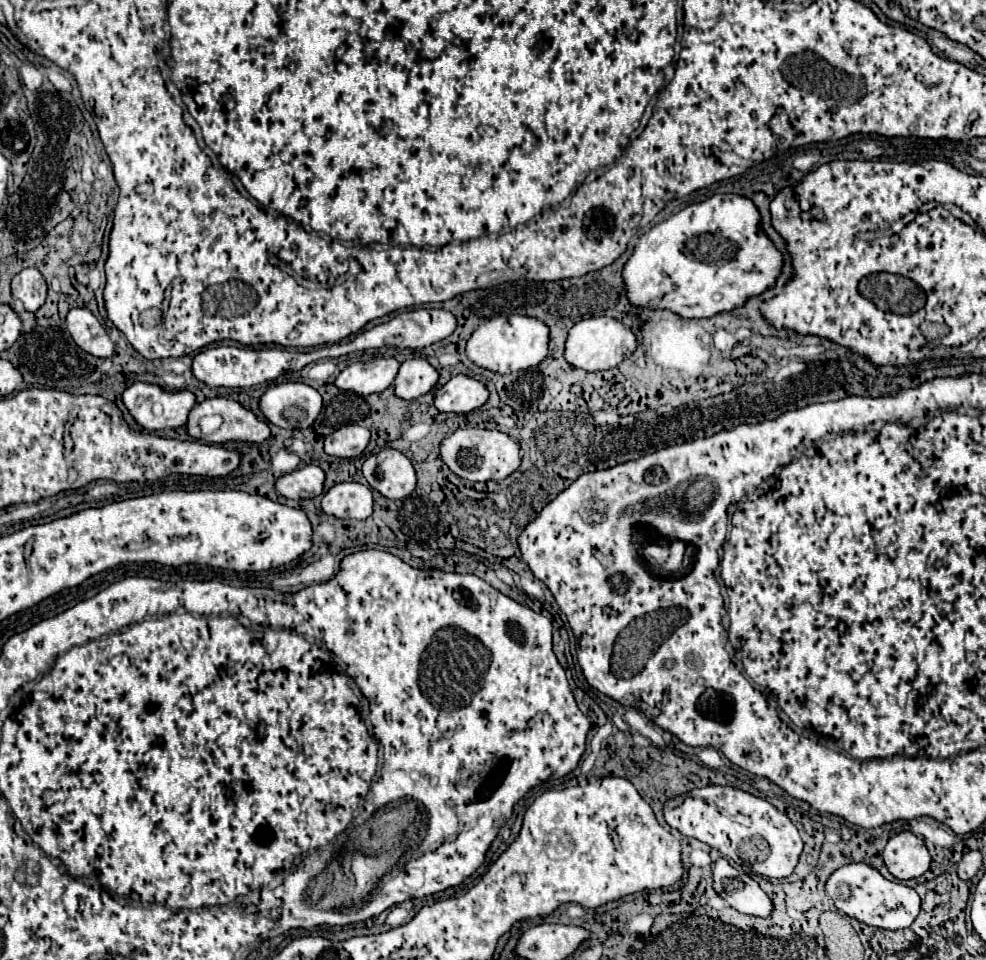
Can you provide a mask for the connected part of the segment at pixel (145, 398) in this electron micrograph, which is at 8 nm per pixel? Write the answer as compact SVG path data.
M136 382L126 388L122 400L136 422L146 430L184 426L188 422L190 410L196 406L196 396L190 390L168 392L146 382Z

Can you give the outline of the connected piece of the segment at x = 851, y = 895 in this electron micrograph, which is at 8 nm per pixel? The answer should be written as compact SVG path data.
M846 864L834 870L826 880L826 892L840 912L882 930L908 928L920 912L920 896L916 894L916 890L886 880L876 868L868 864Z

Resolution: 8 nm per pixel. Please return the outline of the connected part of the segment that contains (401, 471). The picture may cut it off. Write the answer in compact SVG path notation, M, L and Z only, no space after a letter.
M394 448L372 454L364 462L362 474L374 490L390 500L402 500L416 488L416 470L412 462Z

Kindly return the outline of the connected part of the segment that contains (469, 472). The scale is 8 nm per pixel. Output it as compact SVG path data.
M474 428L456 430L440 444L440 454L444 462L450 466L450 470L460 478L472 480L472 482L502 480L510 476L522 464L520 450L522 450L520 442L500 430L474 430Z

